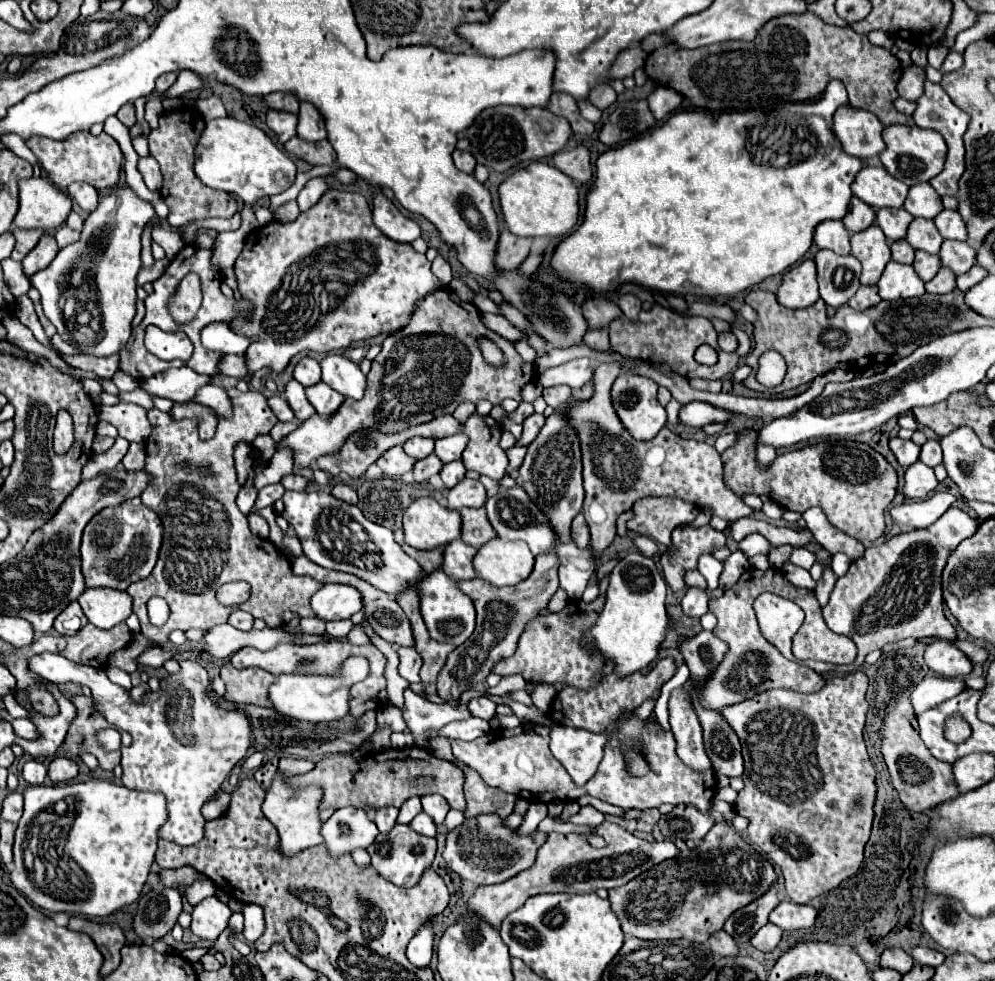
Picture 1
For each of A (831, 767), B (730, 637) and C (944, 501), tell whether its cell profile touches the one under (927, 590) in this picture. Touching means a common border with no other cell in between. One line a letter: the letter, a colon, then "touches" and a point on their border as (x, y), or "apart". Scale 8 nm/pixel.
A: touches (849, 673)
B: touches (810, 668)
C: touches (930, 524)

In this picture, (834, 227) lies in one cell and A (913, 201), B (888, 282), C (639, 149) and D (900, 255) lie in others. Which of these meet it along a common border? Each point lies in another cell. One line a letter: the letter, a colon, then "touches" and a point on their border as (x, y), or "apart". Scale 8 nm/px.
A: apart
B: apart
C: touches (819, 223)
D: apart

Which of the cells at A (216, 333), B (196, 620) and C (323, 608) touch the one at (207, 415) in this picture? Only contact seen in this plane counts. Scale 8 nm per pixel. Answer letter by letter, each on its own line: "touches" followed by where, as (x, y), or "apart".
A: apart
B: touches (195, 426)
C: apart

